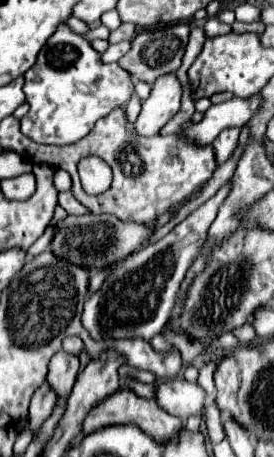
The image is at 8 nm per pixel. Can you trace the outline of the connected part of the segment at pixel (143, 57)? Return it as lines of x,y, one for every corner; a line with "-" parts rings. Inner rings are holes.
177,23
177,25
169,25
169,27
161,27
161,29
143,29
139,31
139,35
135,35
133,39
133,47
127,55
123,55
123,59
119,59
119,65
129,71
135,79
141,79
145,83
155,83
155,79
159,79
161,75
169,75
175,69
179,69
185,47
187,47
187,39
189,39
189,25
187,23

